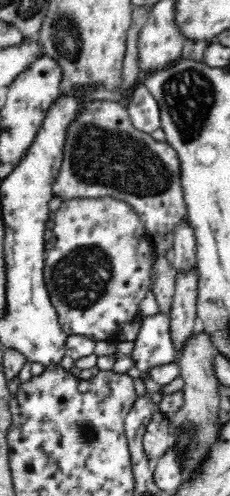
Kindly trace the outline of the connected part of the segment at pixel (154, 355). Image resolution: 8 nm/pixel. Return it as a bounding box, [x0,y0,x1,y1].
[131,312,176,371]

